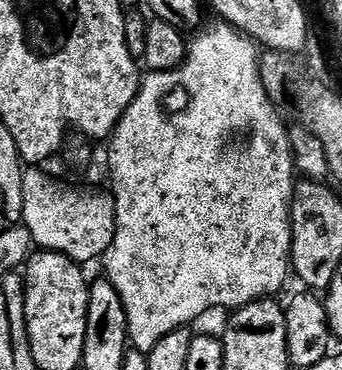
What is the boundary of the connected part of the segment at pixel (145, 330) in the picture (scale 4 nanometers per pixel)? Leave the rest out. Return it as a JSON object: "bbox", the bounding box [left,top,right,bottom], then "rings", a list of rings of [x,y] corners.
{"bbox":[102,22,298,353],"rings":[[[225,22],[212,24],[199,33],[196,41],[191,41],[184,63],[169,72],[148,72],[143,77],[140,92],[134,98],[126,114],[118,122],[110,137],[112,149],[108,152],[108,164],[112,167],[110,191],[116,200],[116,233],[113,244],[102,257],[103,275],[118,290],[122,306],[126,310],[128,339],[131,347],[148,353],[170,334],[179,328],[189,327],[199,316],[207,314],[211,308],[235,310],[245,308],[256,300],[275,297],[290,280],[292,262],[292,199],[296,193],[298,173],[296,158],[292,155],[292,138],[289,125],[284,125],[280,112],[276,109],[273,97],[260,76],[261,53],[250,36]]]}

